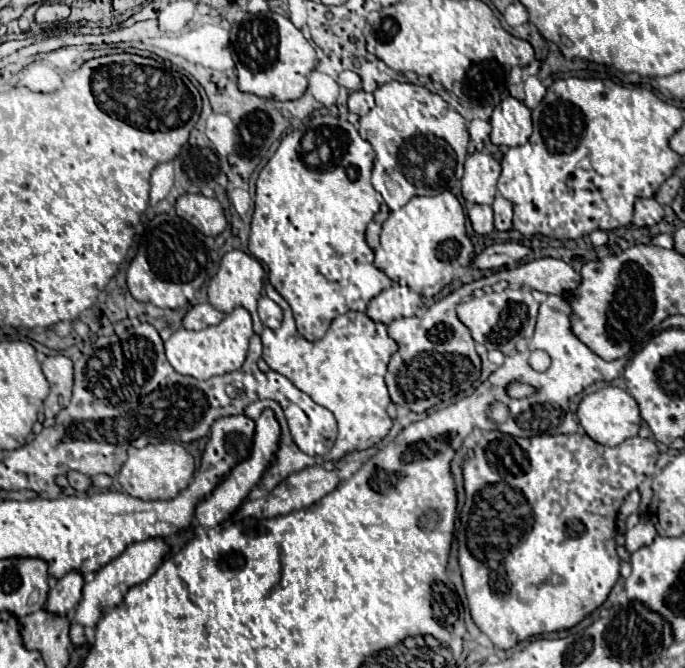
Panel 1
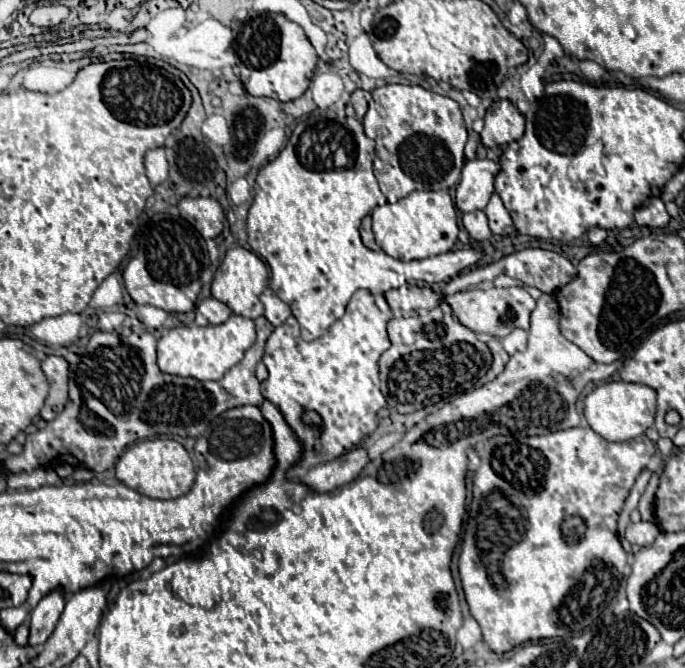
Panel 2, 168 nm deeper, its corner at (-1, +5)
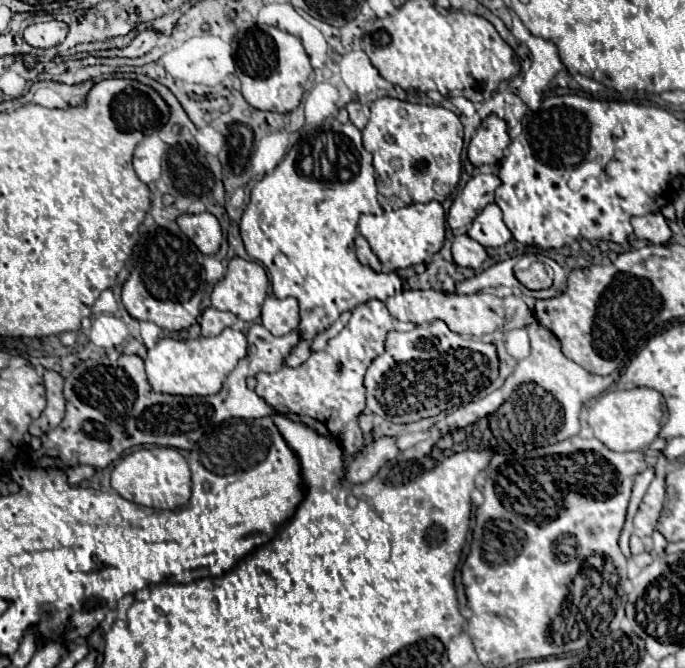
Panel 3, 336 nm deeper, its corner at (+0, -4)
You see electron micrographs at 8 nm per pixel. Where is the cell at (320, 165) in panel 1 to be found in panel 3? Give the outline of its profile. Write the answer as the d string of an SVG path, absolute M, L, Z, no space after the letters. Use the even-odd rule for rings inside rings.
M328 120L328 122L324 122L324 124L320 124L320 126L314 126L314 128L308 128L308 130L304 130L302 132L302 136L300 136L300 140L290 148L290 152L284 156L284 160L272 170L272 174L266 174L262 180L258 180L256 184L254 184L254 188L252 188L252 192L250 192L250 204L246 206L246 210L244 210L244 214L242 214L242 220L240 220L240 236L242 236L242 240L244 240L244 246L246 246L246 252L250 254L250 258L254 258L254 260L258 260L258 262L262 262L264 264L264 268L268 270L268 274L270 274L270 282L272 282L272 290L274 290L274 294L278 296L278 298L288 298L288 296L294 296L298 302L300 302L300 332L302 332L302 342L298 344L298 348L286 358L286 366L290 366L290 368L296 368L296 366L300 366L300 364L304 364L306 362L306 358L310 356L310 342L314 340L314 336L318 336L320 332L324 332L330 324L334 324L336 320L338 320L338 316L342 314L342 312L346 312L346 310L354 310L358 304L364 304L364 302L368 302L368 300L386 300L386 298L390 298L392 294L400 292L402 290L402 278L400 276L396 276L394 272L380 272L380 274L376 274L374 270L370 270L368 266L362 266L360 262L358 262L358 258L356 258L356 252L354 252L354 238L356 238L356 224L358 224L358 218L362 216L362 214L372 214L372 208L381 208L381 213L383 212L382 207L380 206L377 200L377 186L376 186L376 178L374 178L374 166L372 166L372 158L370 158L370 152L366 152L364 150L364 146L362 146L362 140L360 140L360 130L358 128L354 128L352 124L338 124L338 122L334 122L334 120Z

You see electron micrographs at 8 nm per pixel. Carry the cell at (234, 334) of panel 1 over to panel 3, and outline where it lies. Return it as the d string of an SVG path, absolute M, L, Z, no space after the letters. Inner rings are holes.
M226 328L214 338L196 340L172 340L162 338L154 348L148 350L144 360L146 378L152 390L172 396L210 396L218 394L226 376L234 370L238 360L246 356L246 336L238 328Z

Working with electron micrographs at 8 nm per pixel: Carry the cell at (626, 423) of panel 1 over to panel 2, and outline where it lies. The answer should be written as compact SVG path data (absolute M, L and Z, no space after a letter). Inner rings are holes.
M607 381L593 389L585 397L583 415L591 429L607 441L627 441L653 425L655 419L655 391L647 385L635 385L625 381Z

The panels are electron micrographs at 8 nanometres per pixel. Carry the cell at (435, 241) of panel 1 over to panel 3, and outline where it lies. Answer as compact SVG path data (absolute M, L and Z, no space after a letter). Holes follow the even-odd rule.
M428 202L404 206L380 216L360 216L358 230L368 240L384 270L400 270L424 264L424 260L428 256L434 256L444 244L444 208L438 202Z

